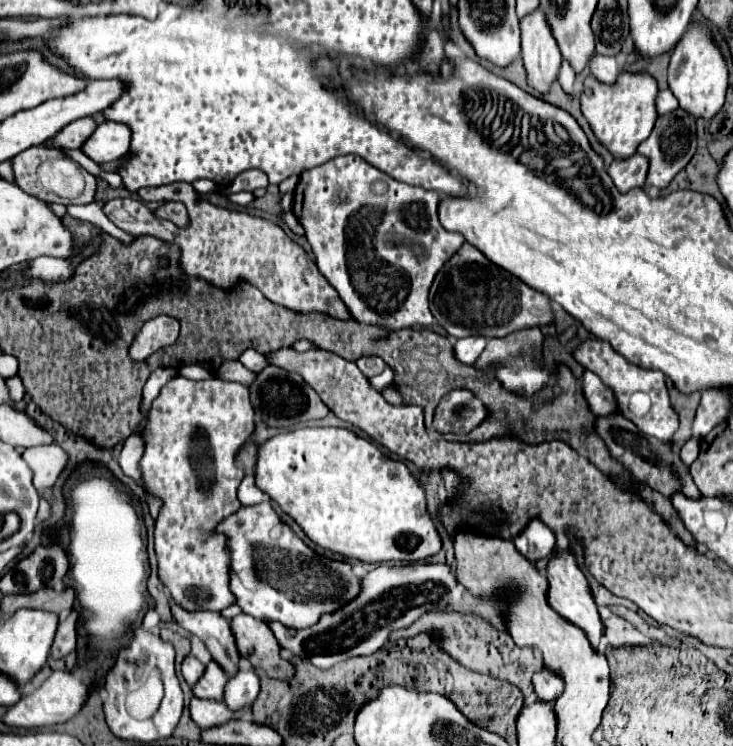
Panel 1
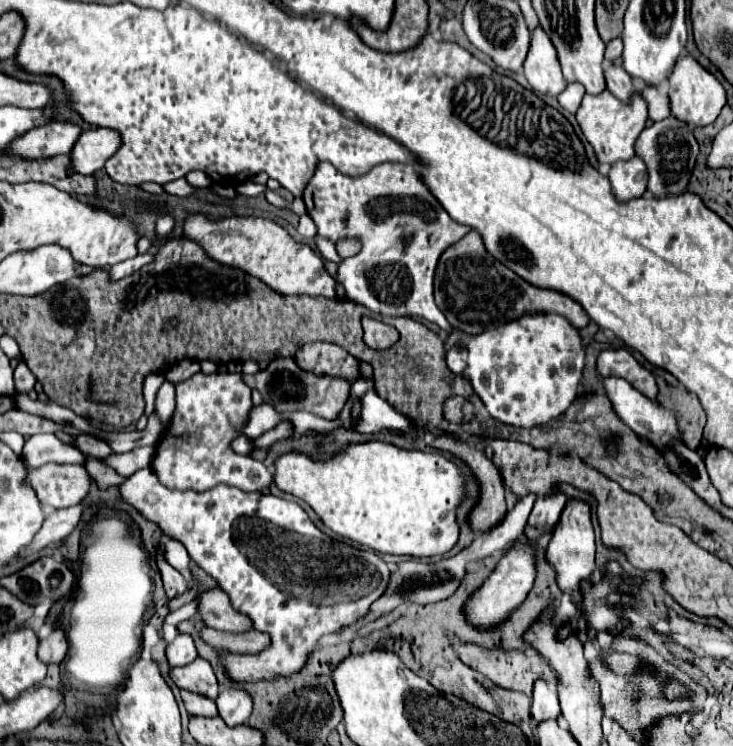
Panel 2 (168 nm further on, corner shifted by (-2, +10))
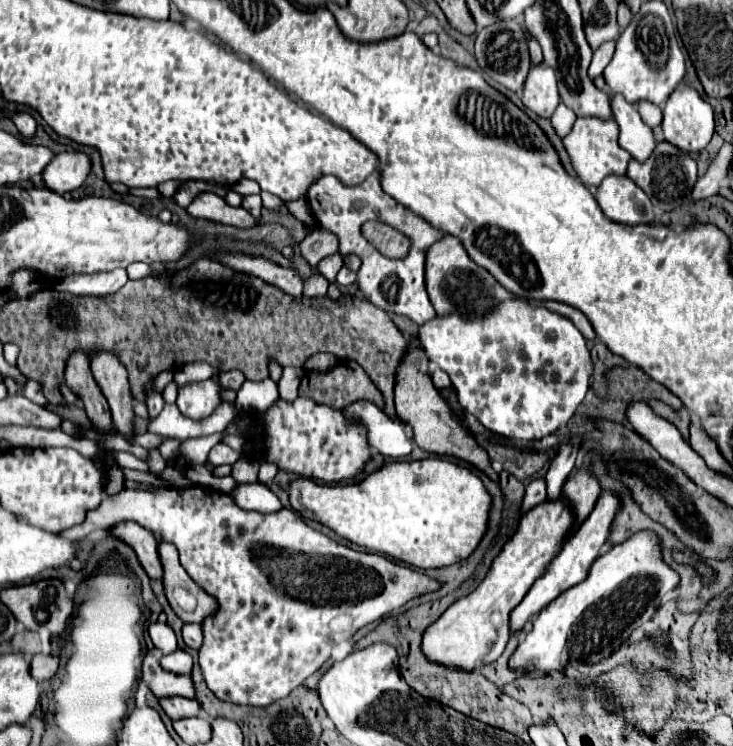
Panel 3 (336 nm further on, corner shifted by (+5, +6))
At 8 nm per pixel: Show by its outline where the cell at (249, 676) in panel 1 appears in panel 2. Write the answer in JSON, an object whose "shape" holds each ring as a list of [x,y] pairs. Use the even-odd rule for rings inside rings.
{"shape":[[[237,685],[223,689],[219,693],[219,697],[215,699],[215,703],[217,703],[221,719],[231,727],[247,723],[247,719],[251,715],[251,707],[253,707],[251,695]]]}

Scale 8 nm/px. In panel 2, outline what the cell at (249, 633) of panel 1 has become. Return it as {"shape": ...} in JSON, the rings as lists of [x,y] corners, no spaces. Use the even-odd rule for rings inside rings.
{"shape":[[[215,589],[213,593],[203,593],[201,597],[201,613],[209,627],[227,631],[227,633],[247,633],[251,631],[251,621],[247,615],[235,611],[225,591]]]}

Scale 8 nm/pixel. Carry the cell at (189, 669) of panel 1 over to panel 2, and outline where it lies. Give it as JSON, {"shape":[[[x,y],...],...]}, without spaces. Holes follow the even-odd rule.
{"shape":[[[177,635],[167,647],[167,661],[171,667],[183,667],[197,659],[197,649],[191,635]]]}

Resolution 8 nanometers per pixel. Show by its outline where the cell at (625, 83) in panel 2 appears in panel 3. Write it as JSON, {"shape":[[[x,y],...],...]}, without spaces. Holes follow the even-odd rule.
{"shape":[[[612,97],[612,111],[614,111],[614,121],[620,127],[620,147],[626,149],[636,161],[644,163],[656,149],[658,139],[652,133],[652,127],[648,127],[638,111],[624,99]]]}

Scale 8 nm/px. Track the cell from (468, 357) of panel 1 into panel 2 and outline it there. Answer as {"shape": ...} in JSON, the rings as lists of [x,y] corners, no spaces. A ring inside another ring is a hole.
{"shape":[[[459,345],[449,347],[449,351],[447,351],[447,367],[453,373],[463,373],[465,365],[467,365],[467,349],[465,347],[459,349]]]}

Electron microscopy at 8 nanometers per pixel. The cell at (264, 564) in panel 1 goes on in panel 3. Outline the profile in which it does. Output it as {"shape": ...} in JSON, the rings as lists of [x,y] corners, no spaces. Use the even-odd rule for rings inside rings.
{"shape":[[[194,485],[194,487],[188,487],[188,489],[156,489],[154,493],[150,491],[138,491],[138,489],[124,489],[120,491],[116,497],[108,497],[104,495],[104,501],[100,503],[98,509],[94,509],[92,513],[88,513],[86,521],[60,533],[62,537],[68,537],[72,541],[82,541],[88,533],[96,531],[96,529],[108,529],[110,525],[114,523],[120,523],[120,521],[138,521],[140,525],[144,525],[146,529],[150,529],[156,537],[160,533],[162,541],[168,541],[168,543],[174,543],[178,553],[180,553],[180,563],[182,567],[188,571],[188,575],[208,593],[212,595],[216,601],[218,601],[218,609],[214,615],[206,617],[202,621],[202,633],[204,633],[204,643],[200,647],[200,669],[202,669],[202,675],[204,675],[204,681],[208,685],[208,689],[222,701],[230,701],[230,703],[236,703],[236,705],[254,705],[254,707],[266,707],[278,699],[284,699],[290,695],[292,689],[300,687],[312,673],[316,673],[332,655],[332,649],[344,641],[344,639],[350,639],[360,627],[384,617],[384,615],[390,615],[392,611],[398,611],[402,605],[406,605],[410,599],[414,597],[420,597],[420,595],[426,595],[426,593],[432,593],[432,591],[438,591],[442,587],[440,581],[424,575],[424,573],[418,573],[414,569],[410,569],[408,565],[400,565],[400,563],[394,563],[378,553],[364,553],[364,551],[354,551],[346,545],[340,545],[336,541],[332,541],[330,537],[322,535],[320,531],[314,531],[312,527],[308,527],[292,509],[280,509],[276,513],[258,513],[258,511],[244,511],[240,509],[232,497],[228,493],[222,493],[222,491],[214,491],[214,489],[208,489],[208,487],[202,487],[202,485]]]}

